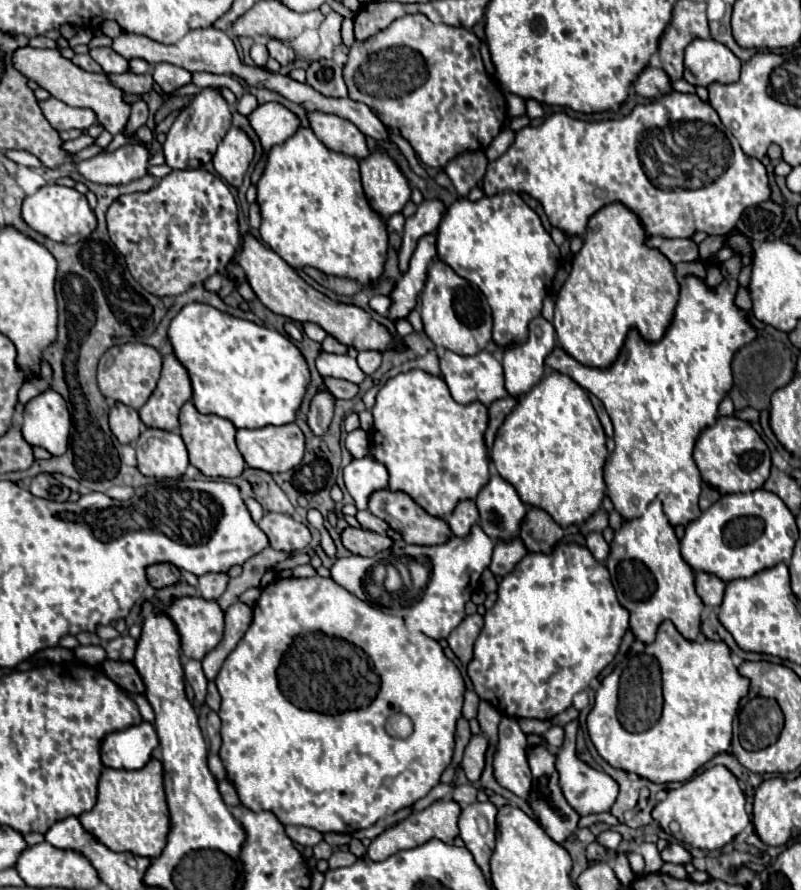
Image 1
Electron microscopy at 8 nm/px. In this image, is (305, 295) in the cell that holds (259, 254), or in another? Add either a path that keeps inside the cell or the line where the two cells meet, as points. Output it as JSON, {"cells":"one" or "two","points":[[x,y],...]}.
{"cells":"one","points":[[280,271]]}

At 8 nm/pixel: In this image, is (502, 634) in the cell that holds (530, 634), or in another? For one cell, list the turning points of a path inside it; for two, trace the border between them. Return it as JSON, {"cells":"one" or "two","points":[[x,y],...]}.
{"cells":"one","points":[[516,630]]}

